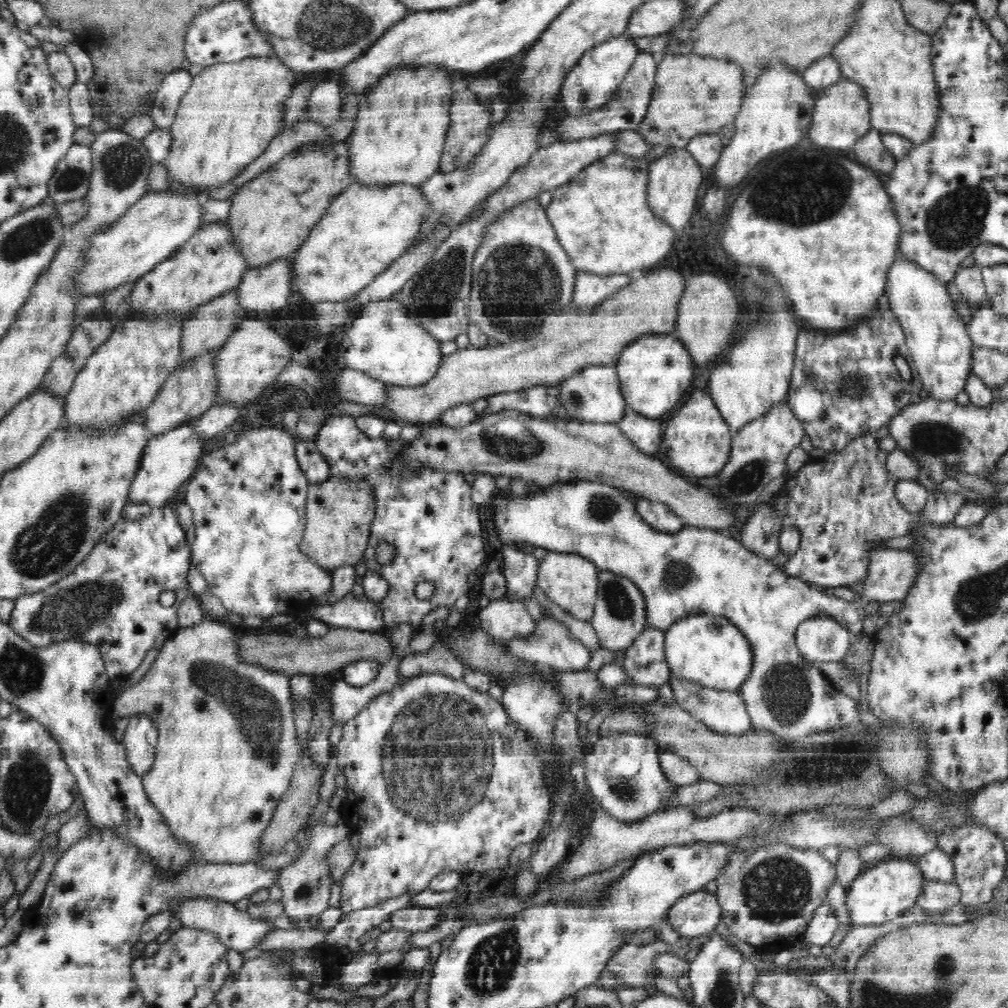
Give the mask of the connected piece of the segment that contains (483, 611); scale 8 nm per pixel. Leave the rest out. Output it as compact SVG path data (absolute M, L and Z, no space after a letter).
M505 598L490 601L488 606L480 609L479 616L480 629L501 641L528 638L537 626L523 602Z

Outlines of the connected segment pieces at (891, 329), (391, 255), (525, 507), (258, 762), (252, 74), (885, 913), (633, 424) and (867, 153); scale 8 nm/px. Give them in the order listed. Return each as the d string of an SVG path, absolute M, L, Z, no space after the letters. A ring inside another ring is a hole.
M884 314L884 315L882 315L882 316L881 316L881 317L878 317L878 316L876 316L876 317L870 317L870 318L869 318L869 319L868 319L868 320L865 320L865 321L864 321L864 322L863 322L863 323L862 323L862 324L857 324L857 325L856 325L856 328L853 328L853 329L848 329L848 332L839 332L839 333L833 333L833 334L830 334L830 333L824 333L824 332L822 332L822 331L811 331L811 330L810 330L810 329L806 329L806 330L805 330L805 331L804 331L804 332L800 332L800 334L799 334L799 338L798 338L798 339L796 339L796 342L795 342L795 366L794 366L794 368L793 368L793 369L792 369L792 376L791 376L791 384L790 384L790 388L789 388L789 389L788 389L788 392L787 392L787 400L786 400L786 402L787 402L787 403L788 403L788 405L790 405L790 409L792 409L792 414L793 414L793 415L794 415L794 416L795 416L795 417L796 417L796 418L797 418L797 419L798 419L798 420L799 420L799 421L800 421L800 422L801 422L801 423L802 423L802 425L804 425L804 433L806 433L806 434L807 434L807 435L808 435L808 436L809 436L809 437L810 437L810 442L812 442L812 444L813 444L813 446L814 446L814 448L815 448L815 451L817 451L817 450L821 450L821 449L824 449L824 450L825 450L825 451L828 451L828 452L829 452L829 453L835 453L835 452L838 452L838 451L841 451L841 450L842 450L842 449L843 449L843 448L844 448L844 446L846 446L846 444L848 444L848 443L849 443L849 442L846 442L846 440L852 440L852 439L856 439L856 438L859 438L859 436L862 436L862 435L871 435L871 432L872 432L872 431L876 431L876 430L878 430L878 431L882 431L882 432L883 432L883 431L884 431L884 430L885 430L885 429L886 429L886 426L887 426L887 424L888 424L888 423L890 423L890 422L891 422L891 420L892 420L892 418L894 418L894 416L896 416L896 415L898 415L898 414L899 414L899 412L900 412L900 411L902 411L902 410L903 410L903 408L904 408L904 407L908 407L908 406L910 406L910 402L912 402L912 396L914 396L914 394L916 394L916 392L918 392L918 390L921 390L921 391L922 391L922 389L923 389L923 385L922 385L922 384L921 384L921 378L920 378L920 375L919 375L919 374L918 374L918 371L916 371L916 365L914 365L914 361L913 361L913 358L912 358L912 357L911 357L911 354L910 354L910 351L909 351L909 348L908 348L908 347L907 347L907 344L906 344L906 343L905 343L905 334L904 334L904 333L903 333L903 330L902 330L902 327L901 327L901 324L900 324L900 323L899 323L899 322L898 322L898 321L897 321L897 319L896 319L896 318L894 318L894 317L893 317L893 316L892 316L892 315L890 315L890 314ZM896 356L902 356L902 358L904 358L904 360L906 360L906 362L907 362L907 363L908 363L908 365L909 365L909 367L910 367L910 370L911 370L911 371L912 371L912 380L910 380L910 382L906 382L906 381L904 381L904 380L902 380L902 378L901 378L901 377L900 377L900 372L899 372L899 371L898 371L898 368L897 368L897 367L896 367L896 364L895 364L895 363L894 363L894 358L896 358ZM840 432L842 432L842 434L844 434L844 438L846 438L846 440L844 440L844 442L836 442L836 438L834 438L834 434L840 434Z
M352 183L332 201L328 210L309 232L308 239L300 246L294 258L294 286L310 302L340 302L353 298L363 291L381 272L399 259L420 232L420 222L428 211L428 203L421 194L421 187L398 184L390 187L366 187Z
M580 482L548 487L547 490L540 487L516 499L494 496L491 505L494 526L503 544L528 543L548 551L580 555L596 564L598 570L613 572L636 584L647 602L648 627L666 632L676 620L700 615L722 616L732 622L747 637L755 654L751 675L739 690L754 730L795 739L860 722L856 700L838 691L816 665L806 661L797 651L795 639L799 625L816 614L834 612L834 620L848 627L850 620L846 620L844 612L850 608L858 610L854 603L829 596L822 589L787 575L783 569L771 567L764 557L720 532L688 525L675 533L658 531L638 514L636 505L624 496L624 491L608 484Z
M207 614L204 615L200 624L194 624L190 628L180 627L179 631L164 643L155 662L140 681L115 696L112 706L114 719L129 718L131 715L144 713L158 723L159 737L155 746L155 759L151 770L141 776L144 790L147 792L150 802L167 821L168 828L174 832L175 839L182 841L183 844L192 845L191 852L194 852L200 861L211 864L241 864L256 861L256 856L260 852L261 836L264 834L264 830L270 826L272 814L288 790L292 774L301 757L301 746L294 720L294 707L292 698L290 698L291 676L280 674L280 672L266 671L264 667L257 667L256 664L242 664L239 652L237 652L239 636L235 631L228 622L215 620Z
M239 60L240 64L216 64L216 68L203 67L192 79L188 90L181 96L175 122L169 129L173 137L166 166L172 176L172 188L182 192L198 192L198 188L216 188L238 176L244 164L258 158L270 140L278 136L280 122L284 120L284 102L292 92L294 73L280 60Z
M890 857L882 864L868 867L864 872L859 872L845 892L849 917L854 925L878 926L897 916L906 915L922 895L923 882L924 877L917 864L904 858Z
M626 408L625 415L617 422L617 425L626 435L626 439L630 439L642 453L656 456L656 452L661 452L660 442L663 439L663 430L658 420L645 418Z
M871 129L858 143L852 148L854 158L862 166L868 166L876 174L888 175L894 172L897 160L884 147L882 134Z

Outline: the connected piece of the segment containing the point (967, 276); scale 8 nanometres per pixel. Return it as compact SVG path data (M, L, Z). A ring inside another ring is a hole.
M976 264L971 267L960 268L953 280L958 292L966 298L966 302L972 310L988 305L988 295L981 270L982 267Z

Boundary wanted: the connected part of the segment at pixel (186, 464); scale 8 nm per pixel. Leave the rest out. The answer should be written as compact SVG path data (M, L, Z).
M192 421L184 423L183 426L171 428L158 438L150 438L141 456L142 464L132 480L130 502L146 502L154 508L167 505L168 500L176 496L178 488L194 474L203 453L202 437L196 433Z

